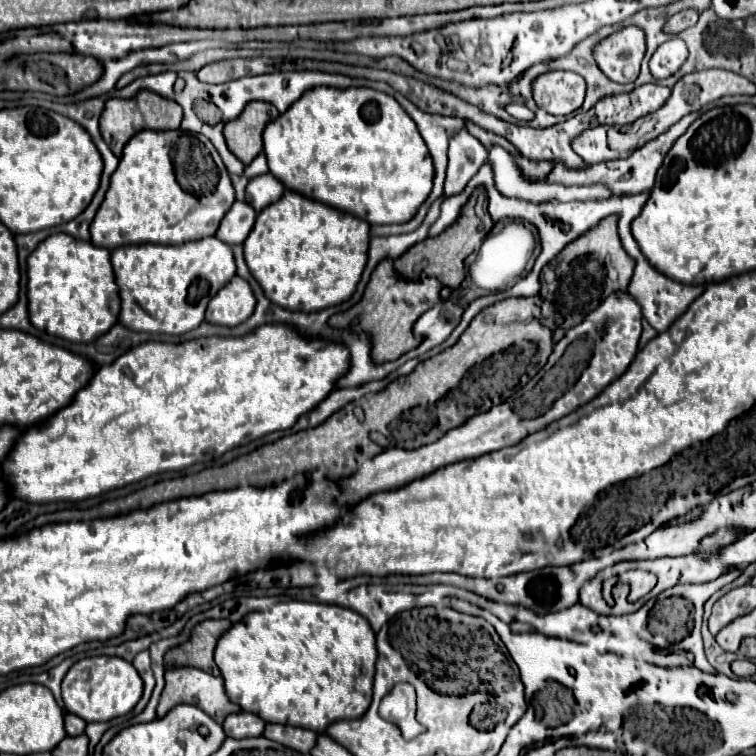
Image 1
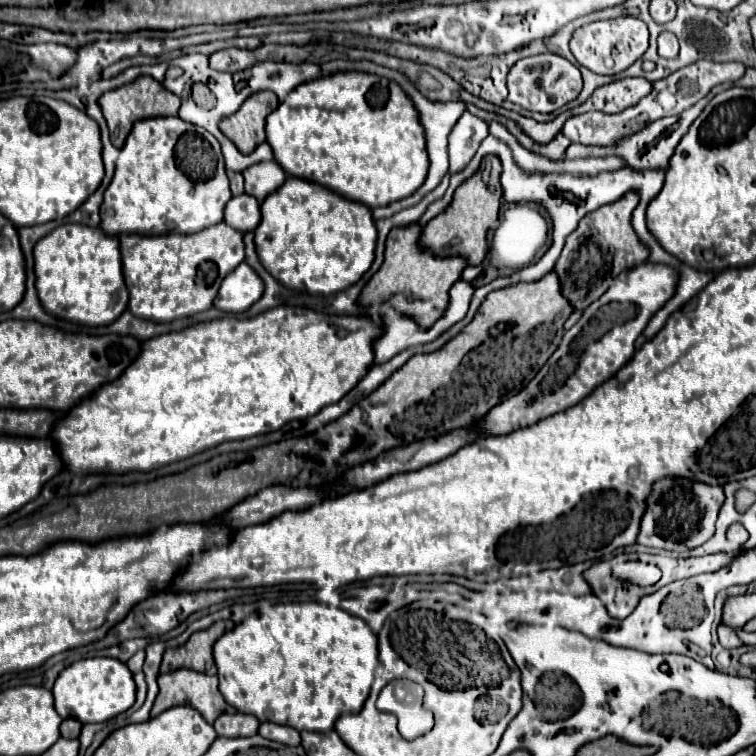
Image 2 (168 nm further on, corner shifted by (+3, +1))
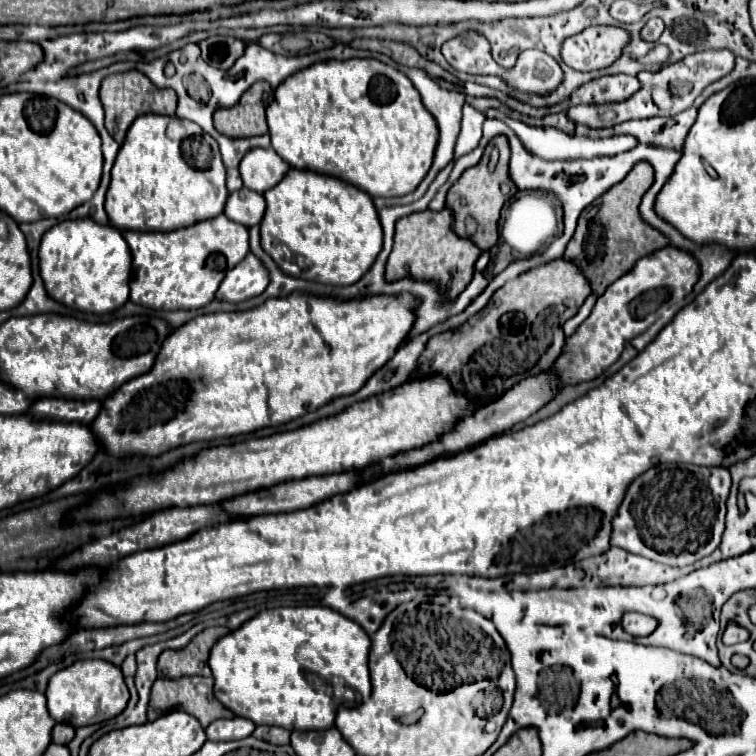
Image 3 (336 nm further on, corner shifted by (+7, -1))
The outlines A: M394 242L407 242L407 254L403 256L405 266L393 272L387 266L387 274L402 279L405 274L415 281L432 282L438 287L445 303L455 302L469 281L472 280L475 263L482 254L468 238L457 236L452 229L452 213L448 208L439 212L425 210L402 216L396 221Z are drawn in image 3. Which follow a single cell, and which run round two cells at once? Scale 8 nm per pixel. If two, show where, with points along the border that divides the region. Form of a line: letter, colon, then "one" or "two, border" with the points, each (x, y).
A: one

